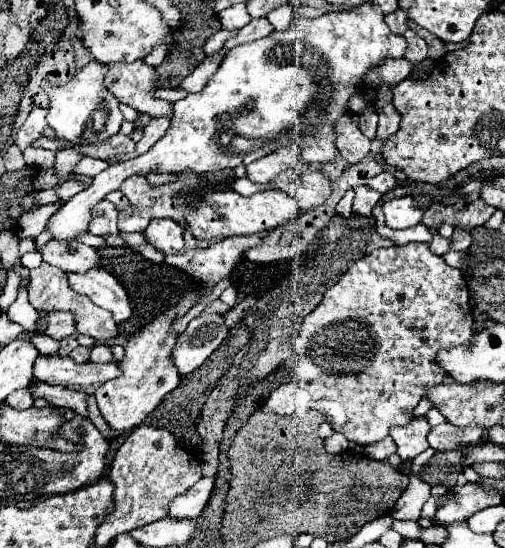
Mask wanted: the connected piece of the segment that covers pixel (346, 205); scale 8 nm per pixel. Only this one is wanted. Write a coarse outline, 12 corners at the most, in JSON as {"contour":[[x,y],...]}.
{"contour":[[353,190],[337,204],[337,214],[343,220],[351,216]]}

